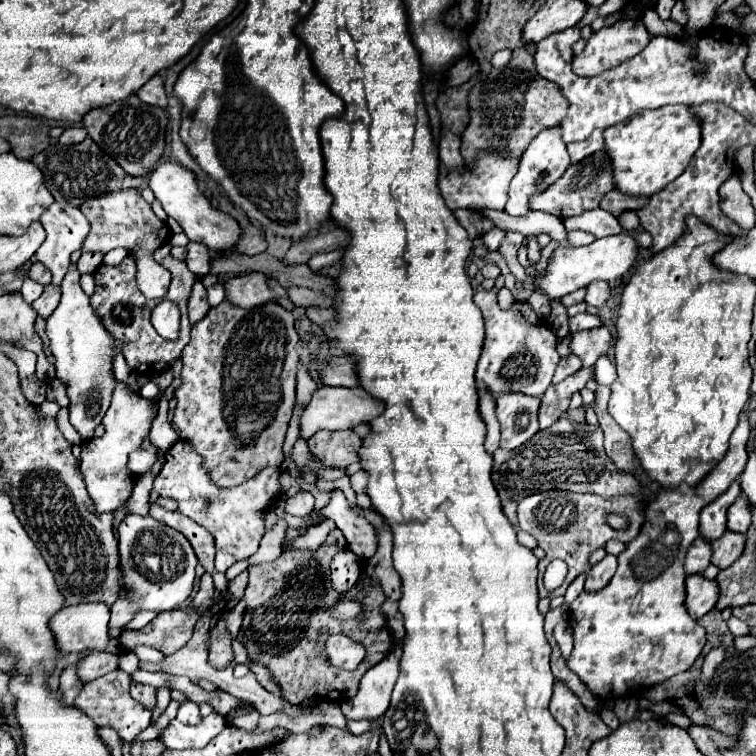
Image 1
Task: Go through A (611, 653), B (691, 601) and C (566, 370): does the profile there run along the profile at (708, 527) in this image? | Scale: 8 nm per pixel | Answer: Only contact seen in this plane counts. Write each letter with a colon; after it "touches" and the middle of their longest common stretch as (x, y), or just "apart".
A: touches (710, 503)
B: apart
C: apart

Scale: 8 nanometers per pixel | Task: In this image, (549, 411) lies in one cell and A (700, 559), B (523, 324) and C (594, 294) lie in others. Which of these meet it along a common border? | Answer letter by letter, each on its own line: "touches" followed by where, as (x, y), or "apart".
A: apart
B: touches (545, 391)
C: apart

